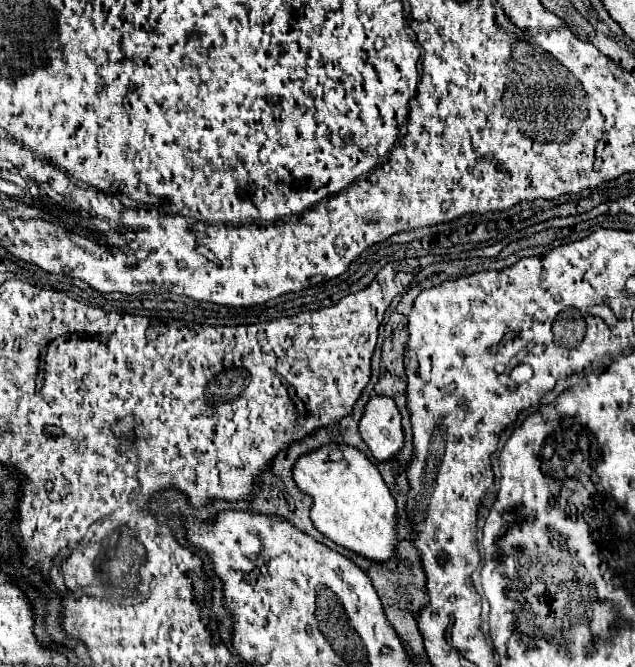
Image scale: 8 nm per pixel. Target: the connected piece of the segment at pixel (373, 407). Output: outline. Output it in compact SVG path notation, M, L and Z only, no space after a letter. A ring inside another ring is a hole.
M374 396L360 420L360 434L378 462L392 460L404 446L400 412L392 398Z

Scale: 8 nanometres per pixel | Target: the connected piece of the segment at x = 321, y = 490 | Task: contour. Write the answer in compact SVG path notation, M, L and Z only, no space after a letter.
M322 446L312 454L300 456L294 464L294 480L298 488L312 496L312 522L332 542L344 546L372 562L396 558L396 500L392 498L378 468L356 448L340 446L342 460L330 460L330 446Z

